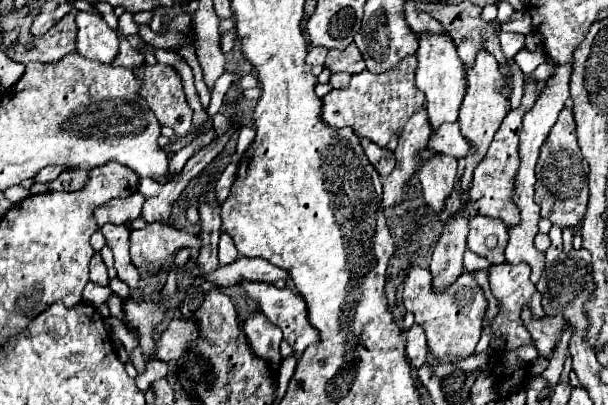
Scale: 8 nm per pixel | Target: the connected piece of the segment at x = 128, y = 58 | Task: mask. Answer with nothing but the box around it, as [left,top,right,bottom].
[112,38,144,68]

